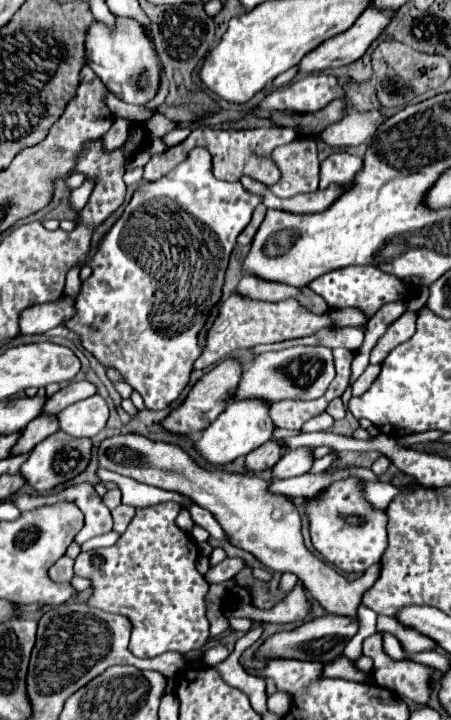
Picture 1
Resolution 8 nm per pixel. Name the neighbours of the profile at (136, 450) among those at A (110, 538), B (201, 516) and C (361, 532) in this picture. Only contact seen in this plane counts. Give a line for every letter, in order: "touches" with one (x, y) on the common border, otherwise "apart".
A: apart
B: touches (213, 518)
C: touches (326, 562)

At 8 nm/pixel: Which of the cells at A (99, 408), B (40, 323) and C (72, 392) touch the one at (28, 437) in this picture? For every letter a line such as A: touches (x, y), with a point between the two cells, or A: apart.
A: touches (58, 422)
B: apart
C: touches (50, 413)

